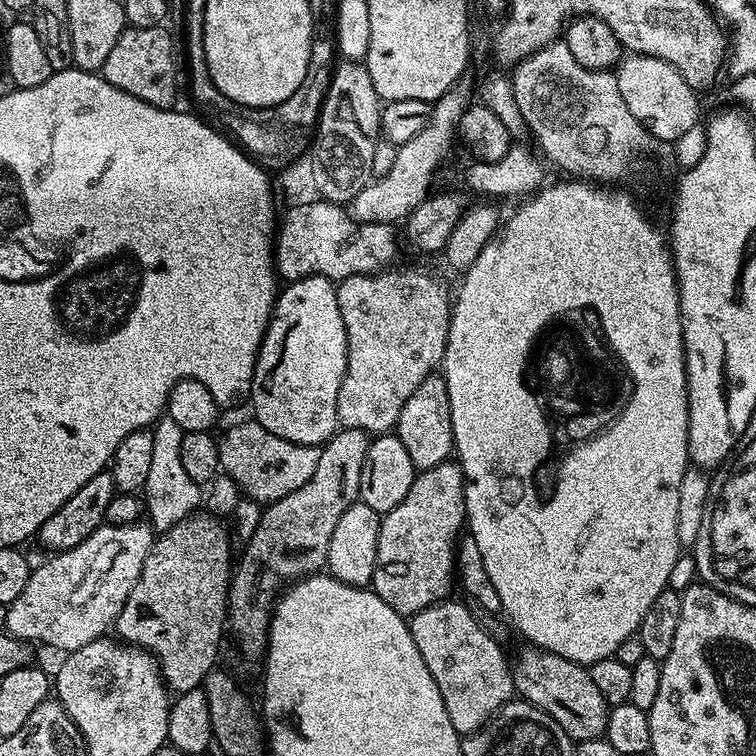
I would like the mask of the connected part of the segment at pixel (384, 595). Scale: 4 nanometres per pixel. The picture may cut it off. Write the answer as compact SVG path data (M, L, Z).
M445 462L417 471L406 498L394 506L394 510L383 513L378 530L378 550L376 565L372 575L371 589L405 618L419 614L423 608L436 601L449 599L448 592L454 588L454 577L457 575L456 546L466 528L466 498L464 497L464 475L459 463Z

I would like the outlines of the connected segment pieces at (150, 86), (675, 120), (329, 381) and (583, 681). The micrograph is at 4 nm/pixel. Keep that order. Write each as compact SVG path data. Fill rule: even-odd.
M125 27L122 38L114 45L114 50L106 58L102 69L104 79L109 80L118 90L134 94L142 102L155 108L171 108L177 93L176 48L172 45L174 36L163 27Z
M631 53L621 59L615 73L618 88L630 114L638 119L655 141L673 144L698 124L699 95L668 62L657 56Z
M307 276L285 288L277 295L256 359L250 393L254 419L279 438L323 445L338 428L338 390L348 357L336 284L324 276Z
M524 646L511 665L515 691L528 703L540 708L574 741L599 740L605 735L610 705L604 701L588 668L578 662L570 662L545 648Z

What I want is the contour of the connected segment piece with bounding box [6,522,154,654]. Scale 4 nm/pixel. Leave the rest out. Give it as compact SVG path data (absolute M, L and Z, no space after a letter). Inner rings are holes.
M137 522L126 526L105 523L103 528L94 530L86 542L65 552L49 555L49 560L32 568L22 594L18 594L18 598L14 598L14 602L8 605L8 635L21 642L37 640L40 644L57 644L64 654L86 646L86 642L101 639L107 633L104 631L107 628L109 631L115 625L122 606L126 606L126 598L130 598L130 590L134 590L134 582L138 582L138 574L142 574L142 562L146 562L146 554L150 554L153 539L151 523Z

